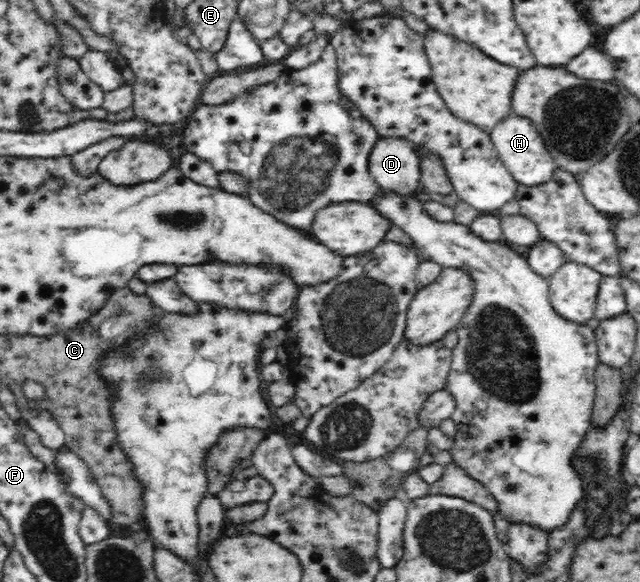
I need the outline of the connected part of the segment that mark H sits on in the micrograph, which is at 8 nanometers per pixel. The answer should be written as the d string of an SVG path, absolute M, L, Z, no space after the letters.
M516 114L506 116L494 126L489 136L494 144L494 149L498 151L499 158L518 183L530 186L546 183L557 168L540 132L534 122L526 116Z

